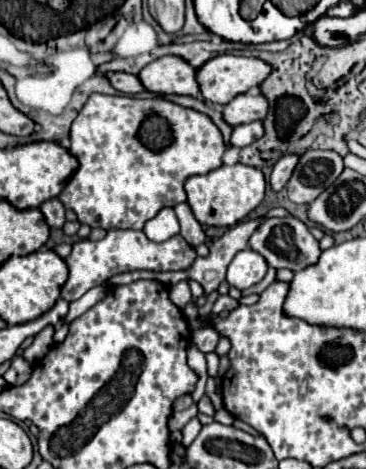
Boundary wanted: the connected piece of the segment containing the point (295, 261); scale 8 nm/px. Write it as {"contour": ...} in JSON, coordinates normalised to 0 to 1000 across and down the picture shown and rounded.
{"contour":[[[768,463],[768,467],[730,467],[719,471],[697,497],[680,510],[680,527],[691,535],[702,535],[708,544],[724,548],[724,557],[735,561],[735,569],[751,574],[795,574],[795,578],[822,578],[822,569],[844,569],[855,561],[866,561],[877,531],[872,531],[872,514],[844,497],[844,488],[833,484],[833,475],[822,475],[806,463]]]}

